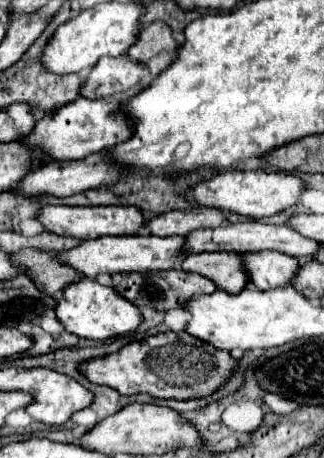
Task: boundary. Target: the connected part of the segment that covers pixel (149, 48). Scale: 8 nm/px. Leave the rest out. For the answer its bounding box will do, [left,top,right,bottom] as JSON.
[127,22,177,64]

